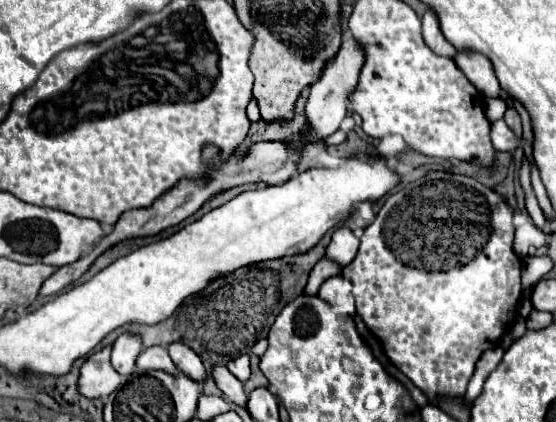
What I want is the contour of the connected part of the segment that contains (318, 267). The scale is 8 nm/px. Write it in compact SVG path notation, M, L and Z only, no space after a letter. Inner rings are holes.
M327 258L319 260L319 262L315 264L315 268L311 270L309 282L307 282L307 286L305 286L303 292L307 292L307 296L315 296L317 290L319 290L319 286L323 284L323 280L327 280L327 278L331 278L331 276L337 276L337 274L339 274L337 264L331 264L331 260L327 260Z

